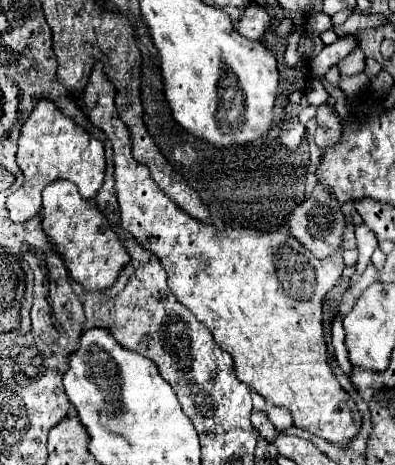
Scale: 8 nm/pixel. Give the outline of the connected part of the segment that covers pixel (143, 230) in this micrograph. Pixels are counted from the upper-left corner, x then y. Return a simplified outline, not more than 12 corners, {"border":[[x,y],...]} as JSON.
{"border":[[102,63],[122,227],[236,377],[338,445],[362,417],[328,363],[342,255],[188,215],[132,159]]}

